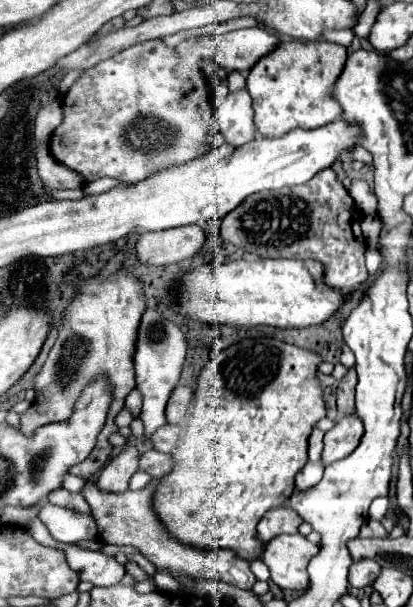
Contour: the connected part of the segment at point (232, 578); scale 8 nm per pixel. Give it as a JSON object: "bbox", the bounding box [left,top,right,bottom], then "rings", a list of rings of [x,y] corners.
{"bbox":[82,480,256,590],"rings":[[[152,480],[142,490],[126,490],[126,492],[106,492],[96,486],[96,482],[86,482],[82,488],[82,496],[90,504],[90,510],[94,512],[96,524],[98,524],[98,538],[106,544],[116,546],[134,546],[144,558],[148,558],[158,570],[178,570],[192,578],[202,580],[222,580],[226,584],[234,584],[238,588],[250,590],[256,582],[256,576],[250,570],[250,564],[242,560],[234,550],[228,548],[194,548],[188,544],[178,542],[174,536],[168,534],[164,524],[160,522],[158,514],[154,512],[154,490],[160,480]]]}

